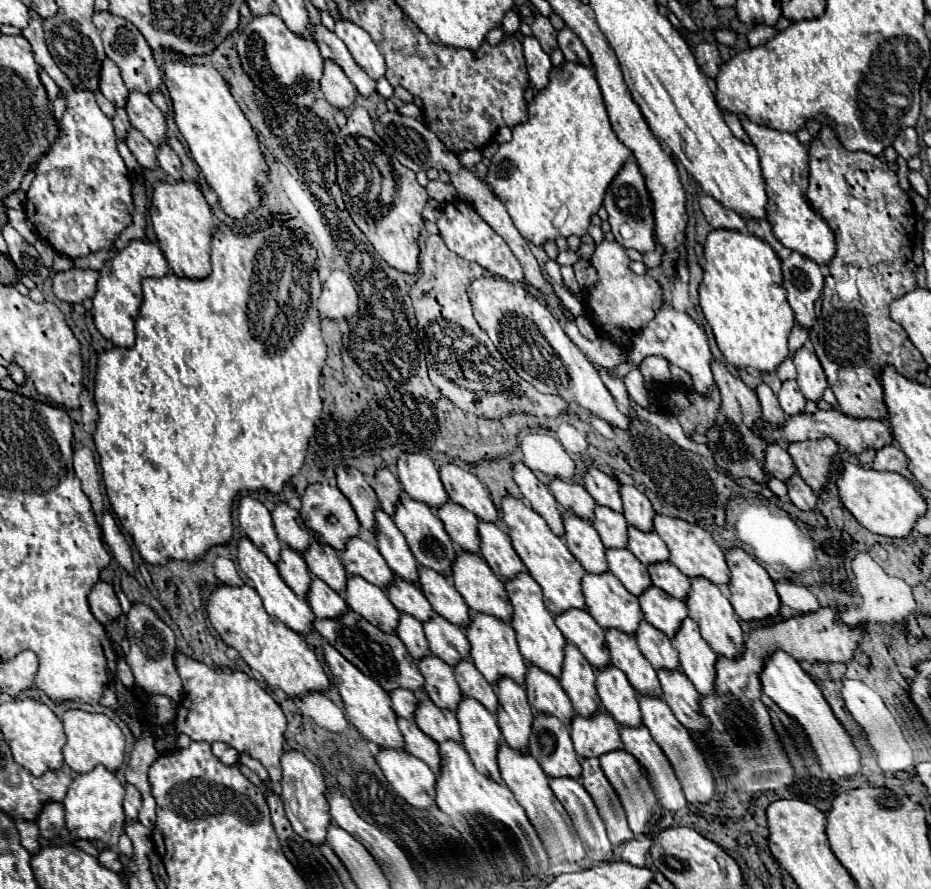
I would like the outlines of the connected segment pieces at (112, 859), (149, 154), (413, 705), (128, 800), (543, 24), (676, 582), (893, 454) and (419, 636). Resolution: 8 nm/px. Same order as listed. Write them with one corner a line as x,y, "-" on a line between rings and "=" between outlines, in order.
107,848
107,852
101,850
101,854
99,854
99,862
101,862
105,868
111,868
113,872
123,872
123,864
119,862
117,852
113,852
113,850
109,850
109,848
=
135,128
129,130
129,136
127,136
127,146
129,150
133,152
133,156
137,158
137,162
143,166
143,168
149,168
149,170
155,170
157,168
157,150
155,146
=
399,688
399,690
391,692
391,702
393,702
393,710
395,710
401,718
413,720
415,710
417,710
417,704
419,704
419,698
415,696
415,692
=
125,784
125,814
127,820
137,820
141,808
141,792
133,784
=
537,14
531,30
533,30
533,36
539,40
541,48
543,48
547,54
551,54
551,52
557,48
557,30
551,26
549,18
=
669,562
651,564
649,574
657,588
665,590
669,596
673,596
681,602
687,600
689,590
691,590
691,580
685,574
681,574
673,564
669,564
=
887,446
877,450
873,468
879,472
899,472
901,476
907,476
909,480
913,480
913,474
909,470
909,458
897,446
=
401,614
399,618
399,626
397,626
397,636
401,638
401,642
405,644
405,648
409,650
409,654
419,662
421,658
429,656
429,642
423,634
423,624
419,620
415,620
409,614

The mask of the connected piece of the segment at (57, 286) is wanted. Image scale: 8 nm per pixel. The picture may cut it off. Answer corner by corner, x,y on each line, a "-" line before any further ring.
71,268
67,272
53,274
53,292
59,300
67,304
77,304
95,294
97,280
99,280
99,270

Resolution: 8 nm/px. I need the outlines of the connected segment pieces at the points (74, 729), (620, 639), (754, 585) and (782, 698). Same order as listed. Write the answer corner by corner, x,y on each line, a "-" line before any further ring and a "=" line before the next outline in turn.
67,710
63,714
63,726
67,734
67,744
63,748
63,754
71,770
75,770
77,774
85,774
99,764
103,764
109,772
115,772
121,768
125,760
125,736
109,716
91,714
83,710
=
607,630
605,634
607,646
611,650
611,662
615,668
623,670
631,686
641,696
655,696
661,698
661,686
657,680
655,668
649,664
649,660
641,654
637,648
635,638
619,632
619,630
=
741,548
729,550
725,558
727,558
729,570
731,570
731,582
729,582
731,604
733,604
735,612
739,614
739,618
745,620
745,622
749,622
749,620
765,620
769,616
775,616
779,612
781,600
779,600
779,594
775,590
775,582
771,580
771,576
767,574
767,570
759,562
755,562
=
777,650
763,666
761,686
763,686
763,692
783,712
787,712
791,718
795,718
803,726
803,730
805,730
805,734
807,734
807,738
809,738
809,742
811,742
811,746
815,750
815,756
817,756
821,768
829,776
849,778
849,776
855,776
861,770
861,756
855,750
851,736
841,726
841,722
835,718
829,702
825,700
823,692
819,690
819,686
813,682
813,678
801,668
801,664
795,658
791,658
783,650

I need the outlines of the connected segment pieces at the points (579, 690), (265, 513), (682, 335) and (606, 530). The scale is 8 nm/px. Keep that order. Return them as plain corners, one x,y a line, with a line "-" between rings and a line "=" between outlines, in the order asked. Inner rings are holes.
567,644
565,646
565,662
563,662
563,674
559,678
563,690
571,698
571,704
579,716
591,716
599,710
601,700
597,696
595,688
595,670
583,654
=
243,496
239,502
239,524
245,536
273,562
277,564
281,554
281,542
273,528
269,510
253,496
=
661,306
657,316
645,328
641,328
635,338
631,338
631,344
627,348
627,362
621,364
615,370
609,372
609,374
618,378
625,378
633,370
633,366
641,364
643,358
647,358
647,356
663,356
669,362
673,362
679,368
683,368
691,376
691,382
693,382
691,388
697,394
701,394
701,396
707,396
711,392
713,384
715,384
713,374
711,374
713,354
709,350
705,332
685,312
677,312
671,306
=
597,506
593,528
599,532
605,548
627,548
627,520
611,508

